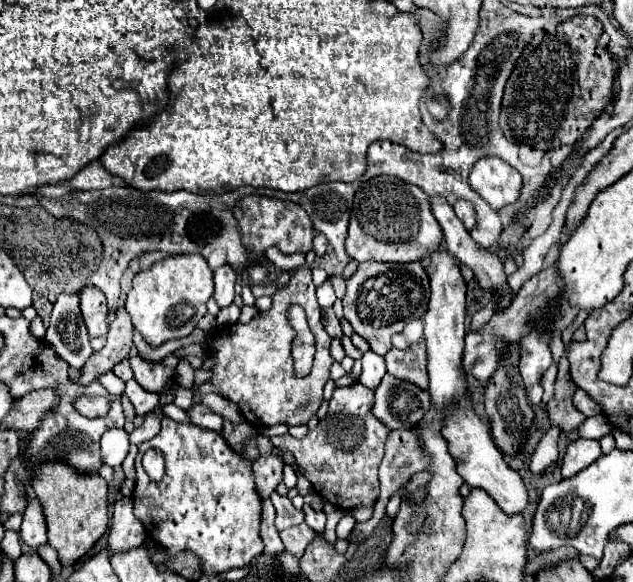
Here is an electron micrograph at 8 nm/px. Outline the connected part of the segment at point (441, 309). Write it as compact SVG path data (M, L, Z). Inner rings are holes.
M435 250L429 256L429 266L425 268L431 284L431 298L429 308L425 312L425 344L427 344L427 368L429 368L429 392L433 396L433 404L447 412L445 426L441 434L449 442L449 452L457 458L457 472L463 480L473 488L483 488L493 500L501 506L507 516L523 514L529 504L527 488L517 472L513 472L501 452L497 450L489 426L475 414L467 382L461 372L461 356L463 356L463 338L467 334L463 320L465 320L465 294L467 284L463 280L459 262L449 250Z

